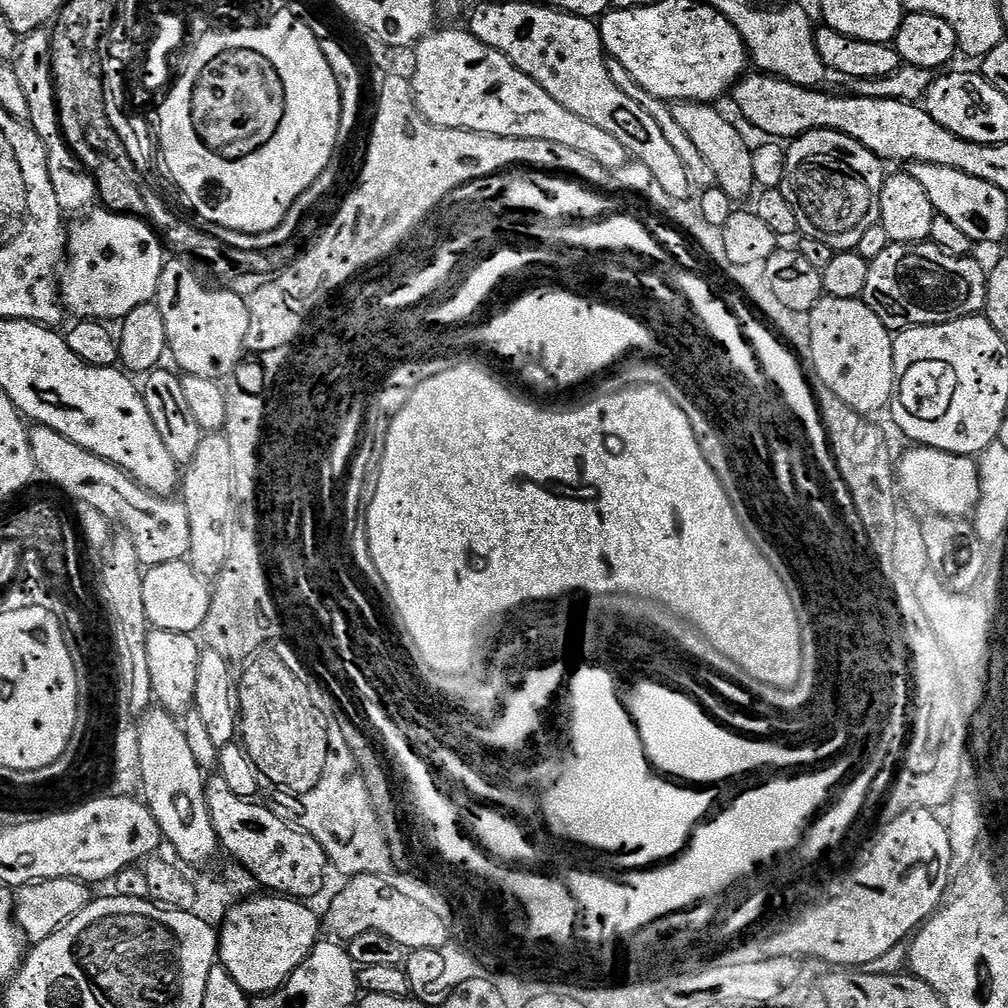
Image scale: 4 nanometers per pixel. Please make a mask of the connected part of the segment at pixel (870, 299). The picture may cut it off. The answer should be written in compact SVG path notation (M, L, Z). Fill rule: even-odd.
M931 242L889 243L888 248L869 263L862 299L889 330L945 324L958 318L979 316L986 302L988 272L972 259L971 255L951 256Z

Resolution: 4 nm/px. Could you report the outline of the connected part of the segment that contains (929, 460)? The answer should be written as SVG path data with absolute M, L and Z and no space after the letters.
M912 446L912 449L909 450L908 453L905 454L904 457L899 457L898 460L898 488L901 493L904 492L909 496L910 499L913 500L916 504L921 504L924 508L929 508L929 513L935 514L940 518L964 518L969 514L972 514L976 509L976 504L979 502L980 490L979 490L979 470L977 468L977 461L973 459L971 456L959 456L958 454L950 454L949 452L943 452L942 450L938 450L937 448L926 448L923 446Z

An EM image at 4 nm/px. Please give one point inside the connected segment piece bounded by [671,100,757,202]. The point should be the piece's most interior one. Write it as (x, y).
(729, 156)

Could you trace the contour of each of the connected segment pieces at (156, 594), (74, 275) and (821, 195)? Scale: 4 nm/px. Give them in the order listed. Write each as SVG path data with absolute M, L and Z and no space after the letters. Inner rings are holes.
M187 559L174 562L162 562L148 568L143 573L142 601L145 607L145 618L153 629L161 628L178 634L199 633L202 622L210 610L212 593L205 577L192 568Z
M107 210L94 211L80 218L85 220L78 221L67 233L66 263L58 280L60 298L73 317L119 322L130 310L155 301L166 263L165 245L143 219Z
M815 128L813 132L795 137L786 151L788 157L782 191L790 206L794 206L794 214L798 214L799 235L818 238L818 242L826 242L826 246L834 250L855 250L862 233L880 219L880 195L886 179L885 165L880 157L866 150L866 146L854 138L825 128Z

